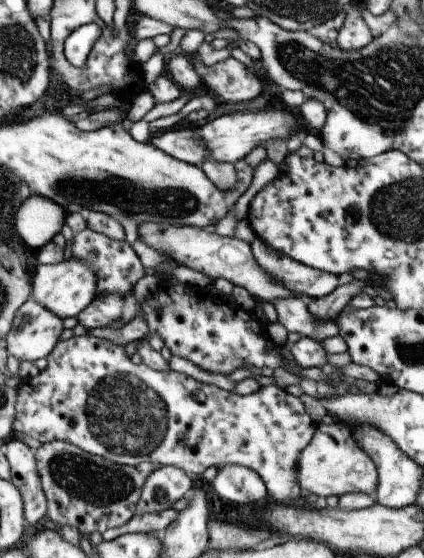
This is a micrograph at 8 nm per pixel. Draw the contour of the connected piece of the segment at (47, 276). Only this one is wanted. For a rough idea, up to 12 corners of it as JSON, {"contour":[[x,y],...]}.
{"contour":[[73,256],[38,265],[31,298],[61,319],[93,302],[98,279]]}

